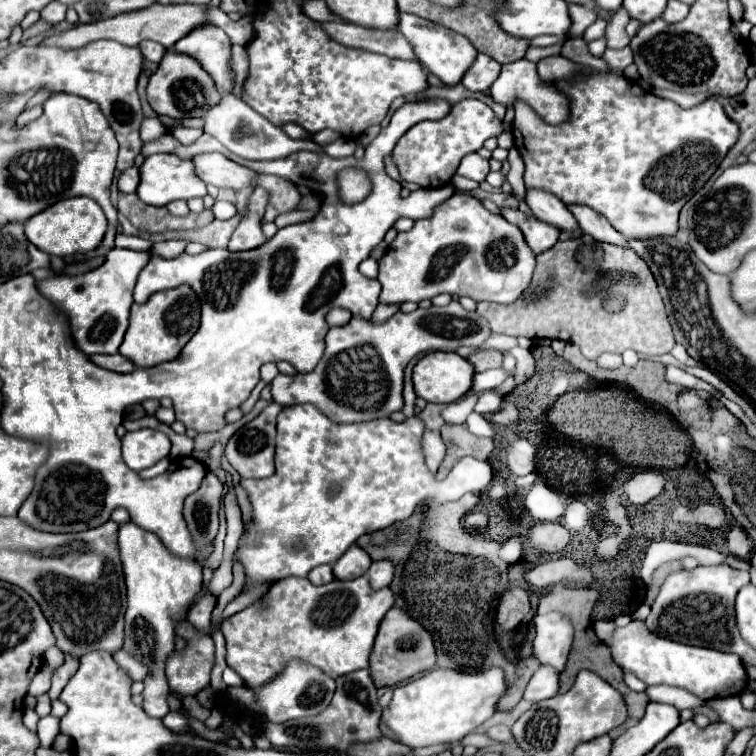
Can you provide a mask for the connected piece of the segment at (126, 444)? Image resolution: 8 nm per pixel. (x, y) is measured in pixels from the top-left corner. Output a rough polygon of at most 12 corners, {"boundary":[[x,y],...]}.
{"boundary":[[156,429],[122,437],[122,459],[132,471],[152,467],[170,453]]}

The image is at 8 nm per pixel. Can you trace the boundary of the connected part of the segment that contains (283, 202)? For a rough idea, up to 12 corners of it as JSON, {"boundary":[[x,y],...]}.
{"boundary":[[256,175],[270,195],[264,221],[296,209],[300,193],[278,177]]}

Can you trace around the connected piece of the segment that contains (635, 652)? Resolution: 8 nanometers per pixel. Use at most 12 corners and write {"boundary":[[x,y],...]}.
{"boundary":[[616,627],[618,667],[704,701],[748,684],[738,655]]}

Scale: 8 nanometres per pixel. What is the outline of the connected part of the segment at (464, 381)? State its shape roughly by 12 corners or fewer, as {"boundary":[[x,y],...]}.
{"boundary":[[452,351],[414,365],[426,401],[454,403],[474,385],[474,365]]}

